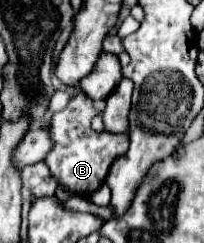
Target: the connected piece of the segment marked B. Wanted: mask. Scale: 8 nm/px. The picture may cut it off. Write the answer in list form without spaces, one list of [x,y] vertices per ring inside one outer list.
[[[86,94],[74,96],[68,106],[52,116],[50,134],[54,140],[54,148],[46,156],[46,164],[52,176],[64,188],[78,192],[82,196],[90,196],[104,182],[110,164],[128,150],[128,133],[114,134],[110,132],[94,132],[90,128],[92,116],[98,114],[92,108],[92,100]]]

